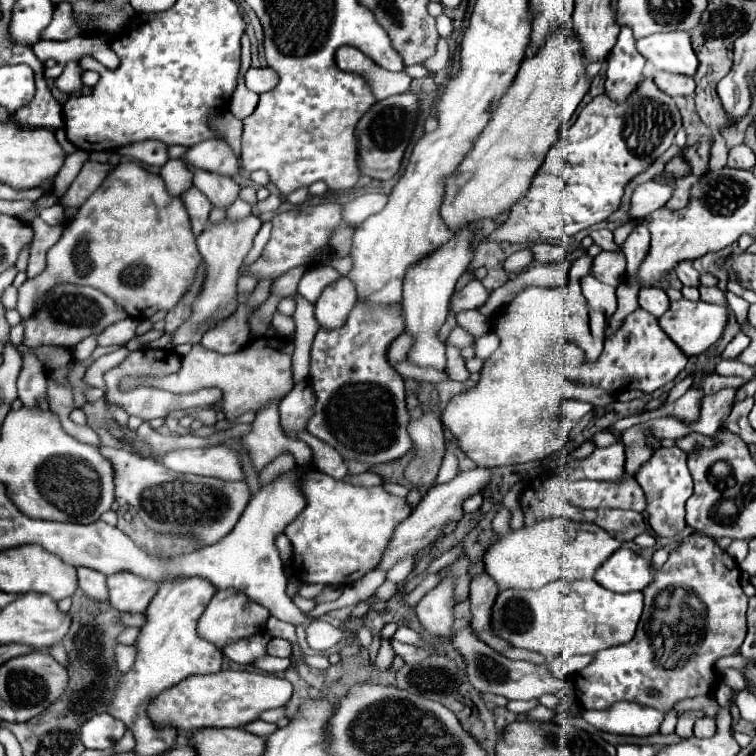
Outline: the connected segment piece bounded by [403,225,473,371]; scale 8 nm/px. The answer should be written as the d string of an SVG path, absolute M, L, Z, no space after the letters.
M461 227L453 233L451 241L443 245L439 251L431 253L423 261L417 261L413 267L409 267L403 283L403 311L405 311L405 333L413 337L413 347L407 355L407 361L411 361L417 367L433 367L437 371L445 371L445 343L439 339L439 329L443 327L447 313L449 313L449 299L455 291L457 279L467 271L473 249L471 249L473 229Z

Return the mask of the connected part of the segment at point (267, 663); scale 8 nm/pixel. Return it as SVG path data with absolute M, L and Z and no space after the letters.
M263 655L253 661L253 667L257 667L259 671L265 671L265 673L281 673L289 665L291 665L291 659L281 659L281 657L271 657L271 655Z

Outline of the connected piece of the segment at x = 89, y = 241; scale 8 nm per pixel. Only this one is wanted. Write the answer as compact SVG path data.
M125 161L105 177L101 187L97 187L79 207L77 215L65 223L61 239L47 253L45 273L27 279L19 287L17 311L21 319L29 317L37 305L37 297L45 295L49 289L53 289L53 285L61 285L61 281L69 281L73 285L89 285L105 291L111 299L115 299L119 307L129 313L135 313L135 309L171 311L193 285L199 265L201 255L197 251L195 235L191 231L191 223L181 199L175 199L167 193L159 175L145 171L135 161Z

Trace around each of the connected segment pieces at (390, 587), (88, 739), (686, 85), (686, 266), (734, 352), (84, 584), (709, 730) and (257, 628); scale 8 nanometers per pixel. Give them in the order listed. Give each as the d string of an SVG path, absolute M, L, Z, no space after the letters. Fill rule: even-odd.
M385 581L385 583L377 589L377 597L379 597L381 601L389 601L389 599L393 599L397 593L399 593L399 589L397 589L393 583L389 583L389 581Z
M99 713L81 727L81 741L87 749L113 749L123 733L123 721L111 717L109 713Z
M657 71L655 73L655 83L661 91L665 91L671 97L677 95L693 95L695 93L695 81L693 77L677 75L677 73L667 73L667 71Z
M683 261L683 263L677 267L677 277L681 279L683 285L699 287L699 273L693 269L691 261Z
M735 335L733 341L727 345L727 349L721 353L721 357L723 359L735 359L747 345L749 345L749 337L747 335Z
M77 567L77 577L79 577L79 587L85 591L87 597L93 597L97 601L109 599L103 573L97 573L89 567Z
M703 717L703 719L697 719L695 723L695 735L697 737L713 737L715 731L717 731L717 725L715 725L715 719L709 719L709 717Z
M223 589L213 595L205 613L201 615L199 635L221 649L227 643L239 641L243 637L251 637L255 633L263 633L267 619L269 619L269 609L257 605L255 601L249 601L249 597L245 597L245 593L237 593L237 589Z

